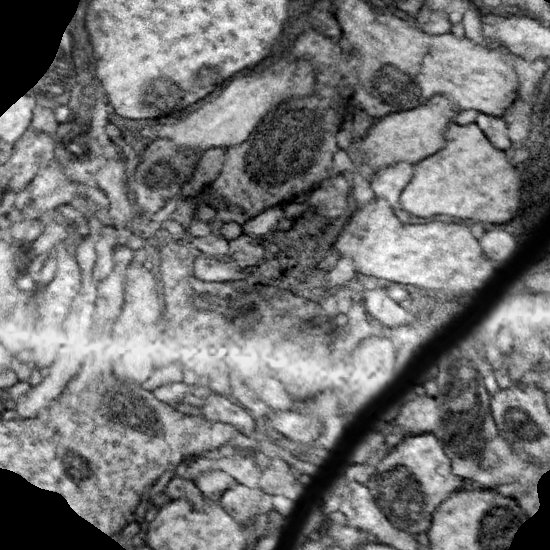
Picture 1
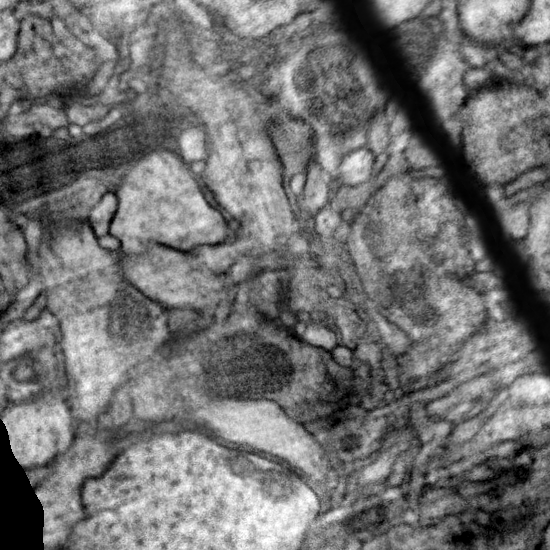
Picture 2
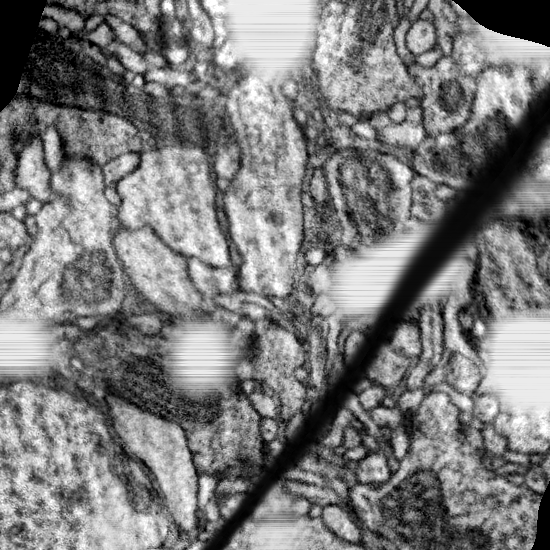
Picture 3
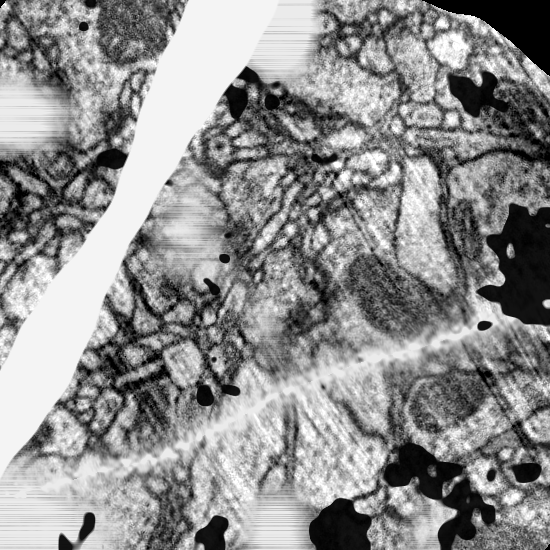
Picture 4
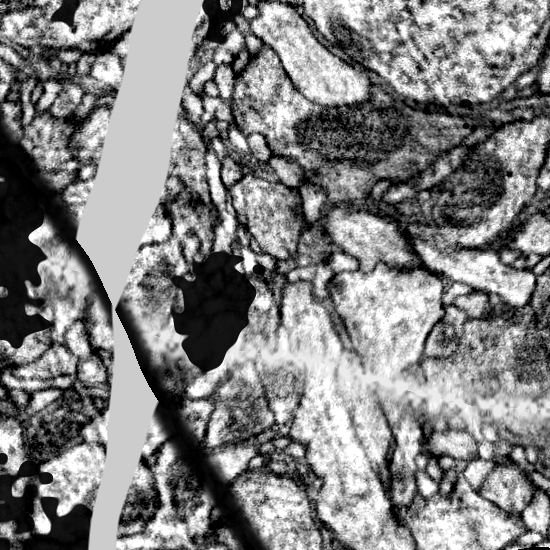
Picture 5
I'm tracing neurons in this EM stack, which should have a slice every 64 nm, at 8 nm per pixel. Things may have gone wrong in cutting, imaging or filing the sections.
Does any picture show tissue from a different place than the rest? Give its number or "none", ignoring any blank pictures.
none

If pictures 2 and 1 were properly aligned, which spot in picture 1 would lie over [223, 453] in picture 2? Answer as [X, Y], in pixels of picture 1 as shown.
[225, 71]

